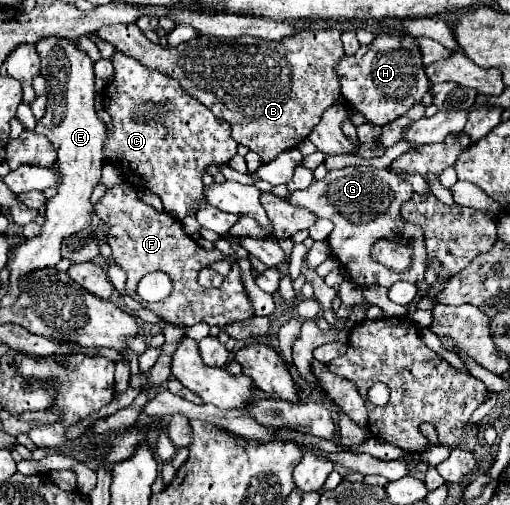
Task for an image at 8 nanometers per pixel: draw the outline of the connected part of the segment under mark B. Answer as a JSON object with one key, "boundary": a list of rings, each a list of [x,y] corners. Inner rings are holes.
{"boundary":[[[116,24],[98,30],[98,38],[122,54],[134,56],[142,66],[178,80],[186,94],[226,120],[232,126],[234,140],[256,152],[262,164],[306,140],[324,110],[340,96],[334,68],[344,56],[344,48],[338,30],[304,30],[298,38],[286,38],[284,42],[252,36],[236,40],[198,36],[178,48],[162,48],[150,42],[138,26]]]}

